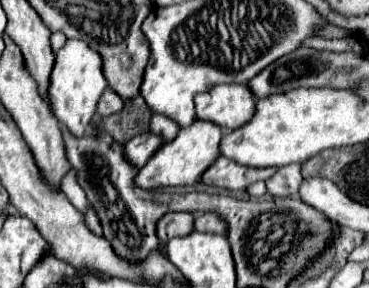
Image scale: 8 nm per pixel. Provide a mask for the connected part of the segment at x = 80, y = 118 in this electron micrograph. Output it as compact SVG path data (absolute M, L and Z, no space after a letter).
M68 40L66 46L56 54L56 64L48 84L48 100L56 120L68 128L76 138L86 136L88 124L96 112L96 104L108 86L102 74L102 58L84 40Z

